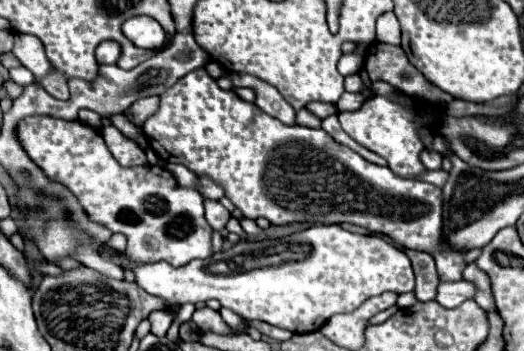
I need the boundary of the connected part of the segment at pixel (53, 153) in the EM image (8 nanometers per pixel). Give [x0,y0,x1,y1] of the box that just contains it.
[16,116,212,268]

